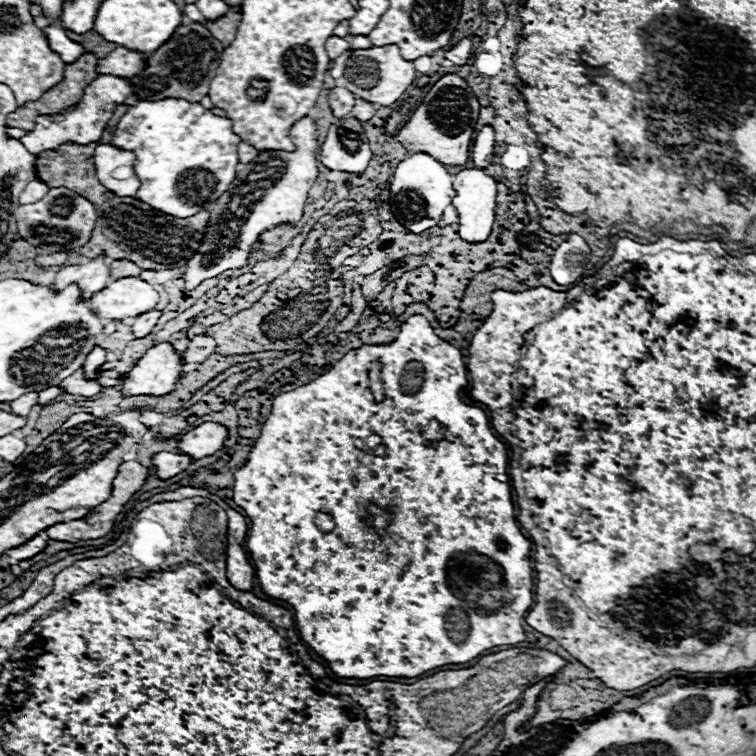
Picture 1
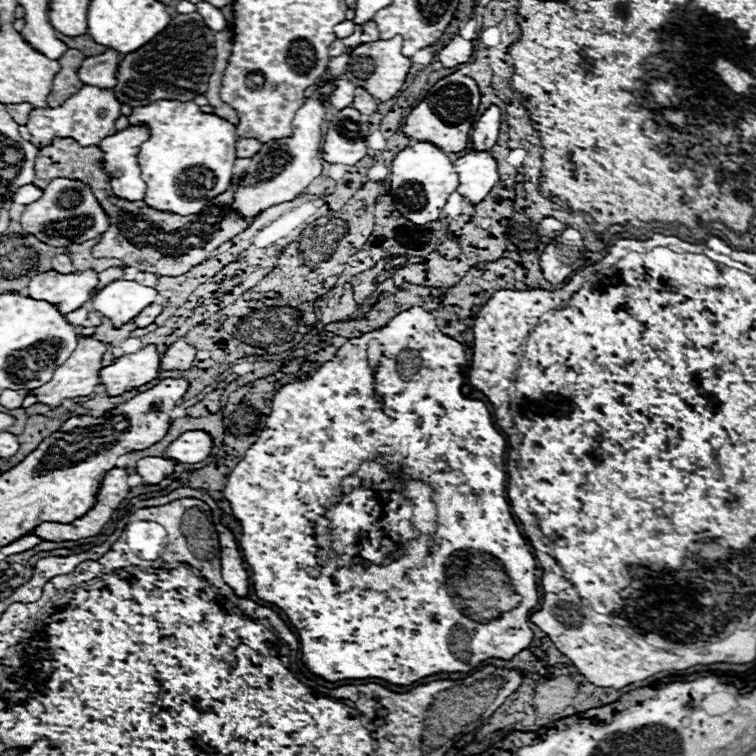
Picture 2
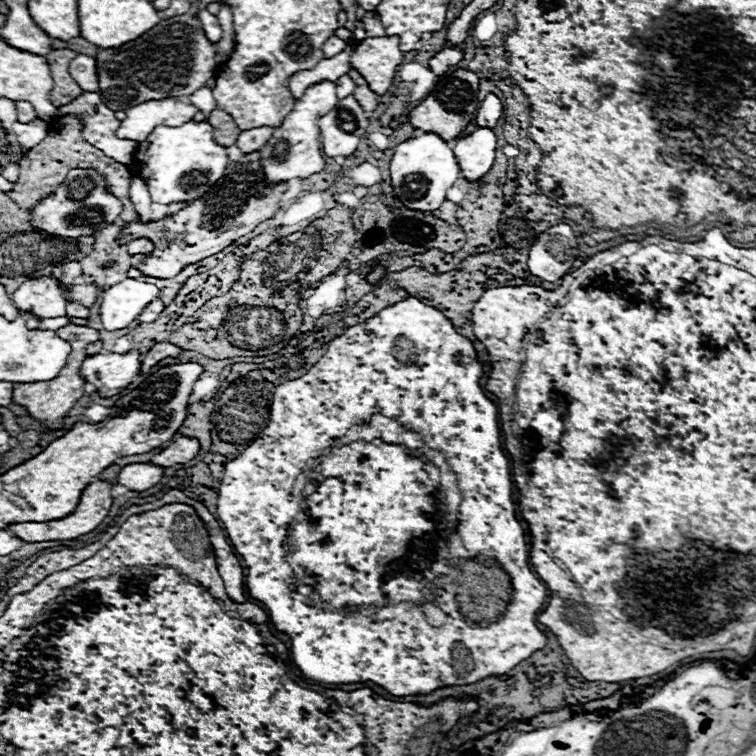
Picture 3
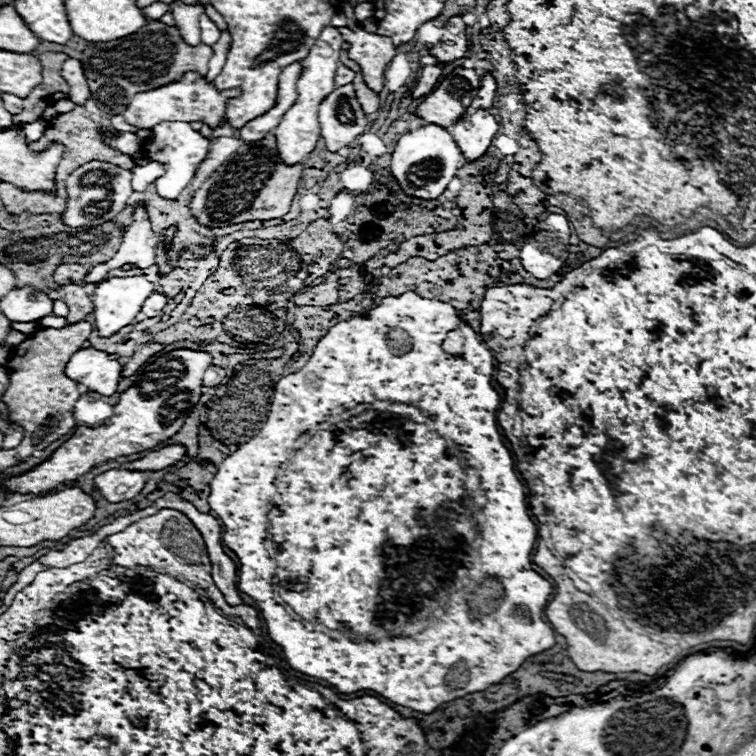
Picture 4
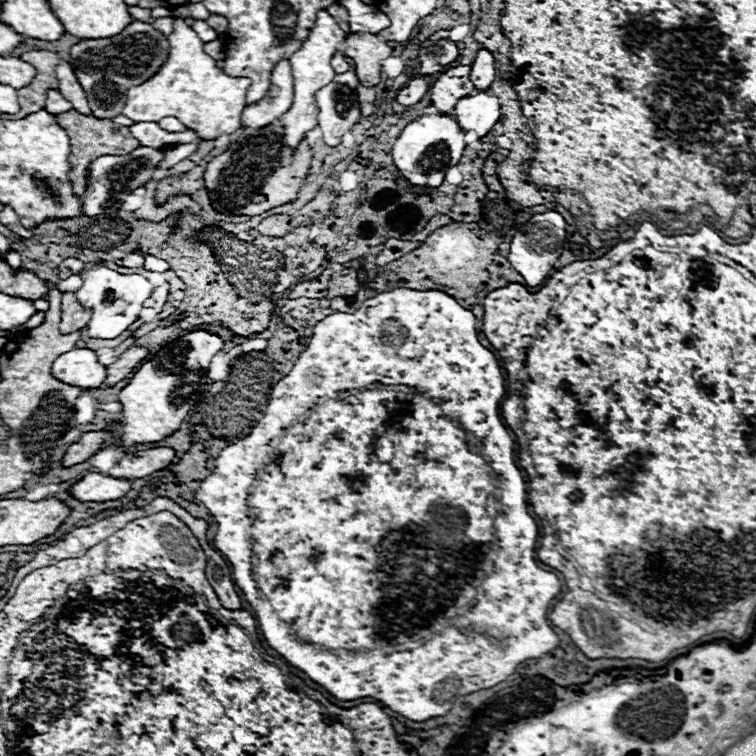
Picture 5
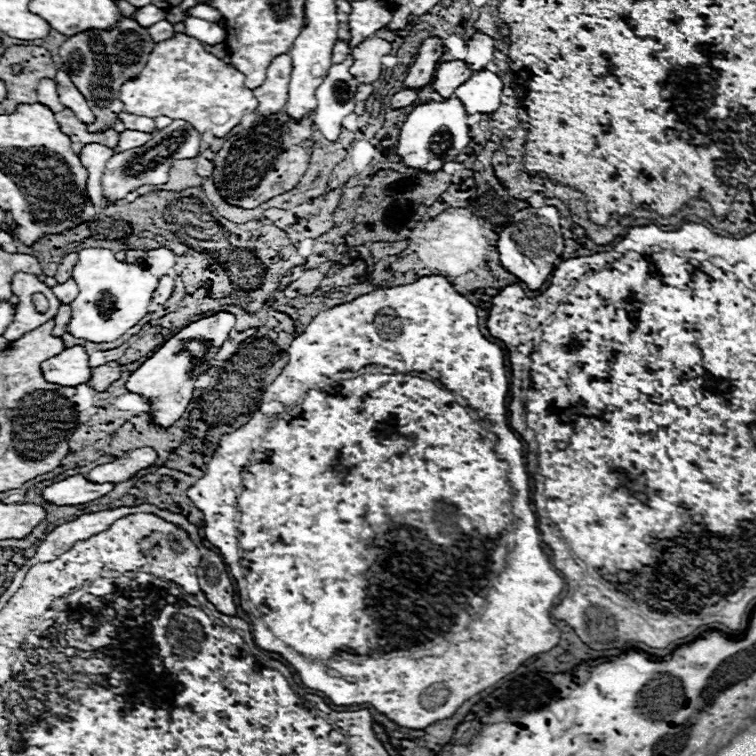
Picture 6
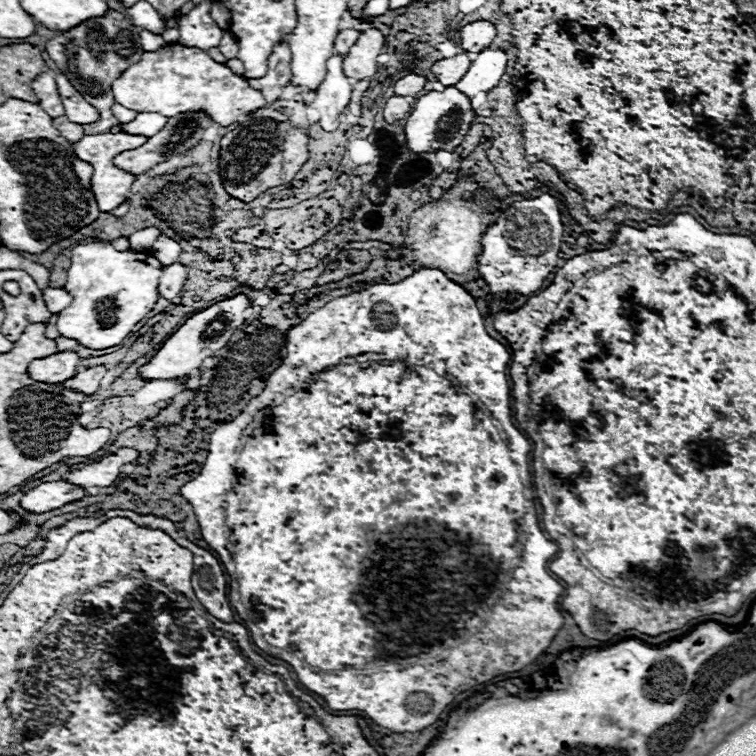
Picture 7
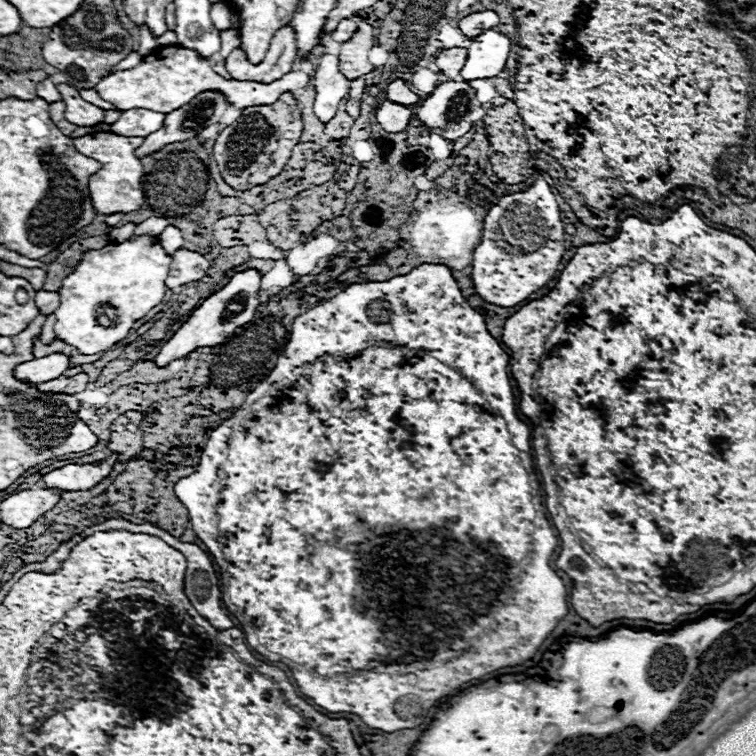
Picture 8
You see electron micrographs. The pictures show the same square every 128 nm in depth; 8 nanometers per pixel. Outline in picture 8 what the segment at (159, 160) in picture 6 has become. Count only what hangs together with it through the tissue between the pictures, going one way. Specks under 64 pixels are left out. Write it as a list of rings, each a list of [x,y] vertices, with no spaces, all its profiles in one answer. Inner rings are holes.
[[[202,92],[198,98],[188,102],[186,106],[166,114],[164,126],[150,134],[144,144],[134,152],[136,158],[154,156],[164,146],[174,142],[192,140],[200,134],[200,130],[208,128],[210,124],[220,122],[222,118],[222,94],[218,92]]]

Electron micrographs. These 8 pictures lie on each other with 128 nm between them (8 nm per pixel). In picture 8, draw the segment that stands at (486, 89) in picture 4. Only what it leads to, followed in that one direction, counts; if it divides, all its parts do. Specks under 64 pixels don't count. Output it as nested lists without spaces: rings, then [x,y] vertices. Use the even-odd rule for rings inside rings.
[[[492,10],[470,14],[458,22],[458,28],[462,30],[462,34],[470,40],[480,36],[484,30],[494,30],[496,26],[498,26],[498,14]]]

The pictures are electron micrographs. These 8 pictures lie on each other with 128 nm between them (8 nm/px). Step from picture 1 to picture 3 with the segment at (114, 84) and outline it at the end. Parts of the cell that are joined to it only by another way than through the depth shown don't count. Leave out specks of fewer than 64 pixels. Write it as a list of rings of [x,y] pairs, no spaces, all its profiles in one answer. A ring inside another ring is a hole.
[[[82,92],[72,102],[58,108],[56,118],[76,116],[82,120],[82,138],[102,150],[106,156],[114,158],[122,164],[132,164],[134,154],[138,150],[136,142],[116,138],[116,130],[120,120],[116,118],[114,110],[110,110],[98,92]],[[18,102],[18,104],[16,104],[16,110],[18,110],[18,122],[30,124],[30,122],[34,122],[34,120],[42,120],[42,118],[34,112],[34,108],[32,108],[30,102]]]

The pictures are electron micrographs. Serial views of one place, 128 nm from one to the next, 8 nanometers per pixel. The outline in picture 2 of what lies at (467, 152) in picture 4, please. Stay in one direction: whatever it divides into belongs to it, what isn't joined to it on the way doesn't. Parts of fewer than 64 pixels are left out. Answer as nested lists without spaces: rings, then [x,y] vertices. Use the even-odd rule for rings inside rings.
[[[470,150],[458,158],[454,170],[460,180],[458,194],[462,194],[472,206],[480,204],[498,182],[496,160],[490,156],[490,152]]]

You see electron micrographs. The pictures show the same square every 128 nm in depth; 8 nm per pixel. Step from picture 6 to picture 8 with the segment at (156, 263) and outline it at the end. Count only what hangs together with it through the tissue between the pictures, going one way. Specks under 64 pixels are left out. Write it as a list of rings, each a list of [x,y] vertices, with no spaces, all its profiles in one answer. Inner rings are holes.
[[[168,226],[160,236],[158,236],[158,240],[160,240],[160,244],[162,244],[162,248],[172,256],[174,254],[174,250],[180,250],[180,248],[184,248],[184,240],[182,240],[182,232],[178,230],[178,228],[174,228],[174,226]]]

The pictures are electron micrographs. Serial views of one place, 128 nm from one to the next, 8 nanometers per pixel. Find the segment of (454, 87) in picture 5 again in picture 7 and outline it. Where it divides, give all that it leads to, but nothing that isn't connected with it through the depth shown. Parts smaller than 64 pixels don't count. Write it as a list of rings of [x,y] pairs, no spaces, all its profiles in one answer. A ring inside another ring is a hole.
[[[458,54],[454,58],[444,58],[444,60],[434,62],[432,74],[444,86],[454,86],[456,82],[462,80],[462,76],[466,74],[468,68],[470,68],[470,58],[466,54]]]

